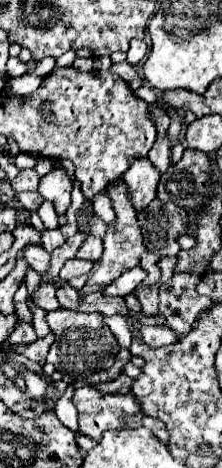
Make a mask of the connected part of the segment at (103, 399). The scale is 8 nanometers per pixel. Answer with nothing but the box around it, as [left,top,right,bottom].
[72,385,168,443]

